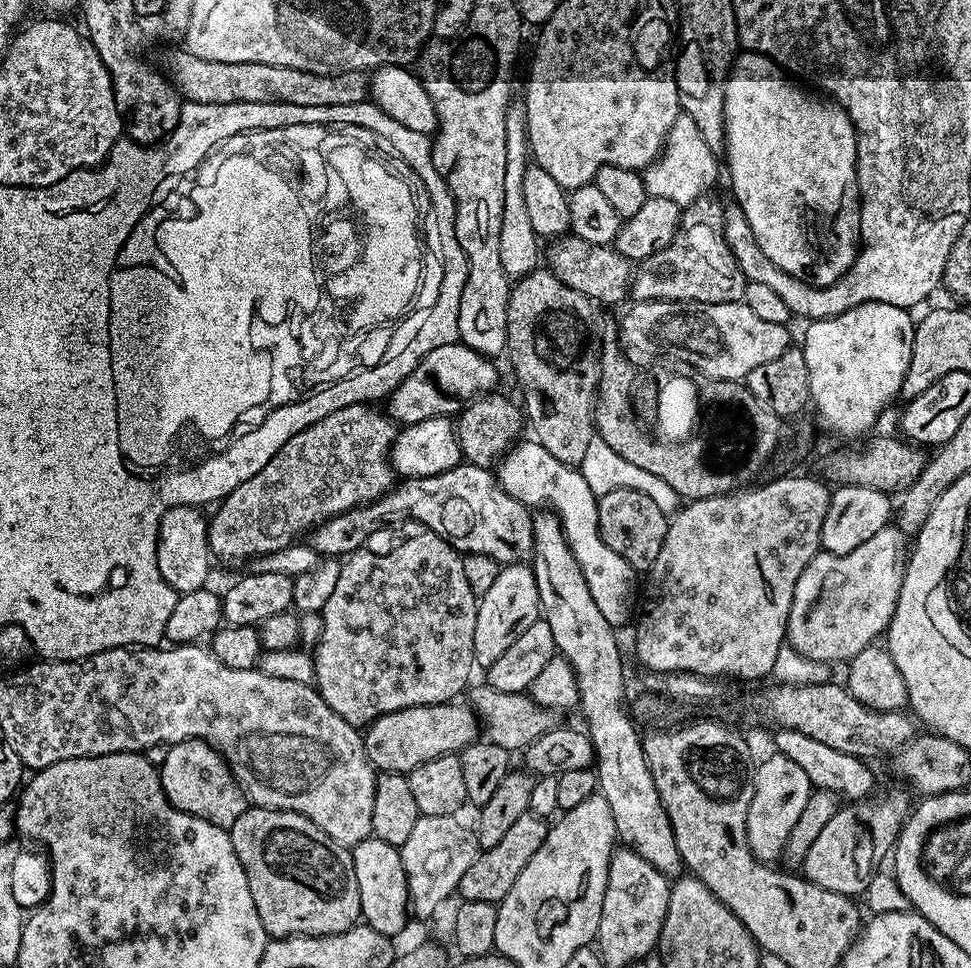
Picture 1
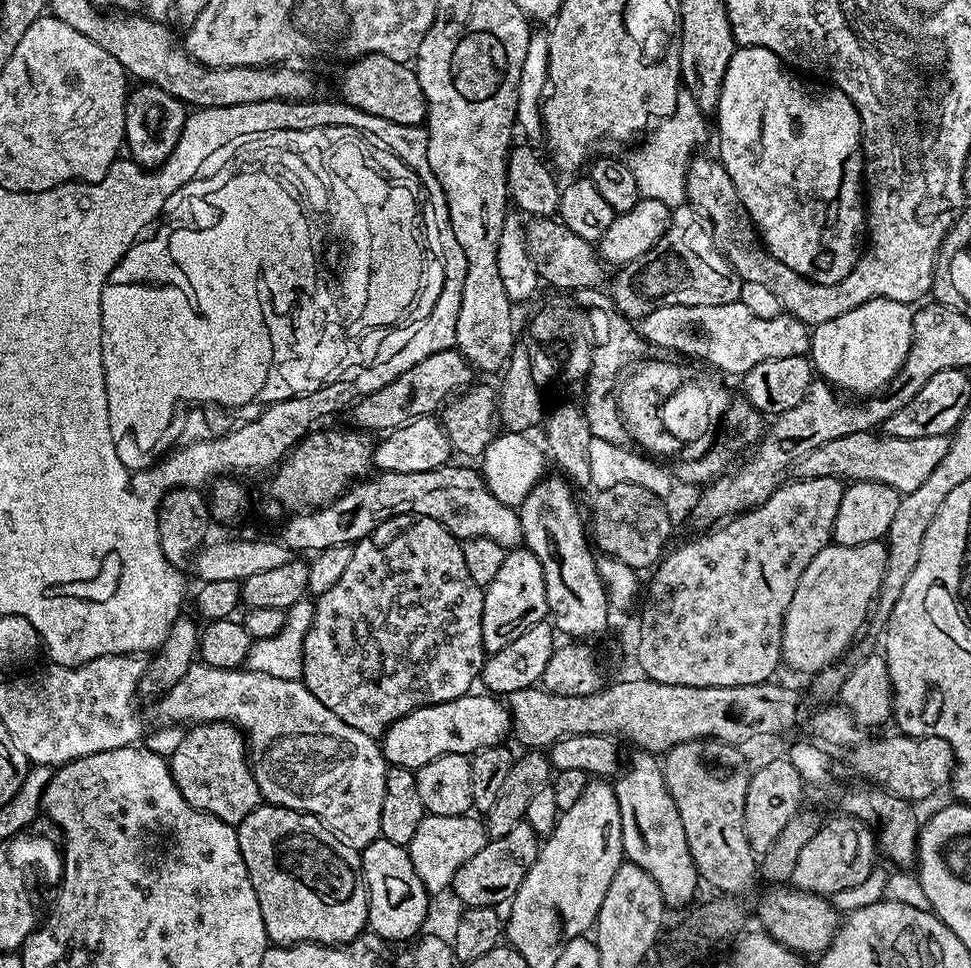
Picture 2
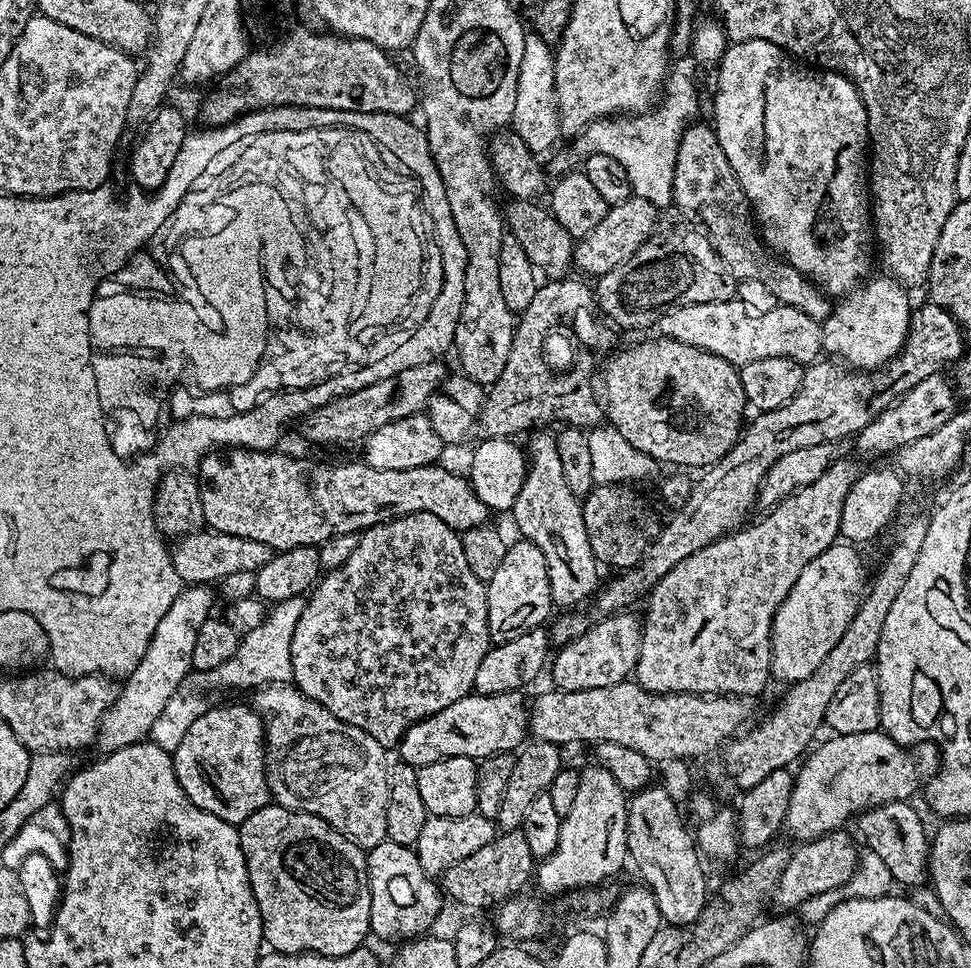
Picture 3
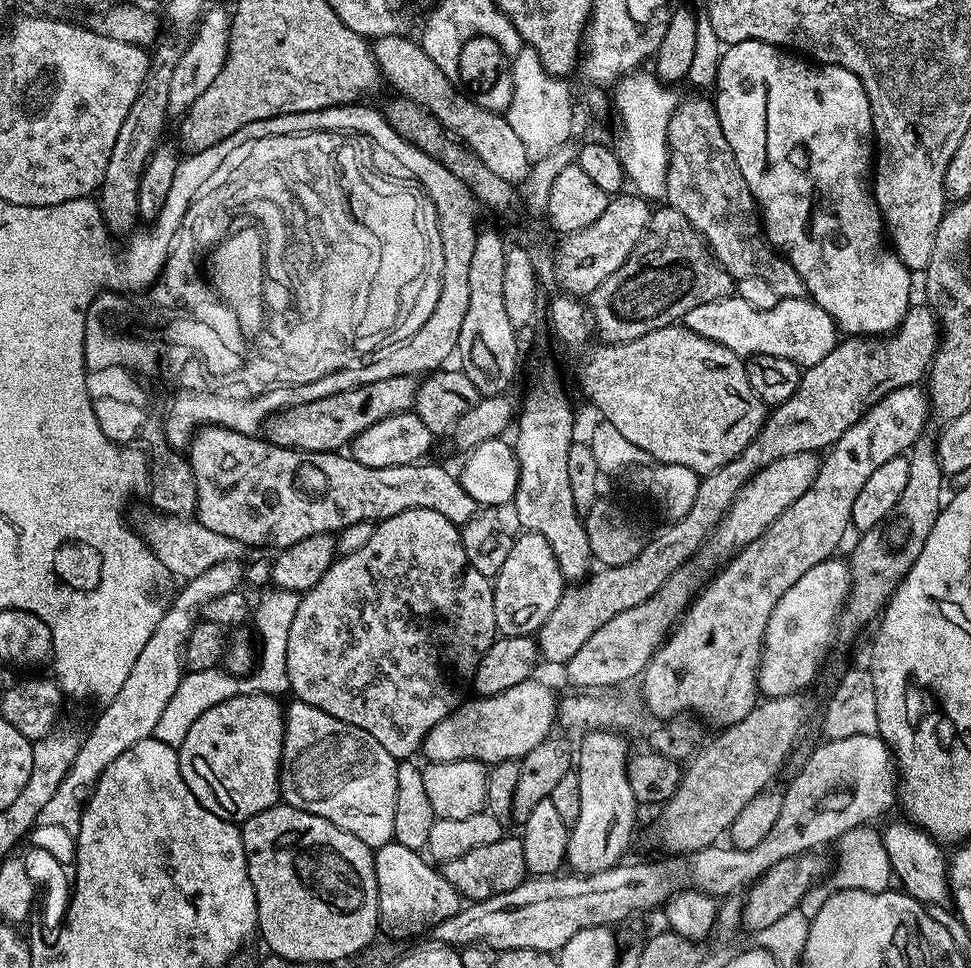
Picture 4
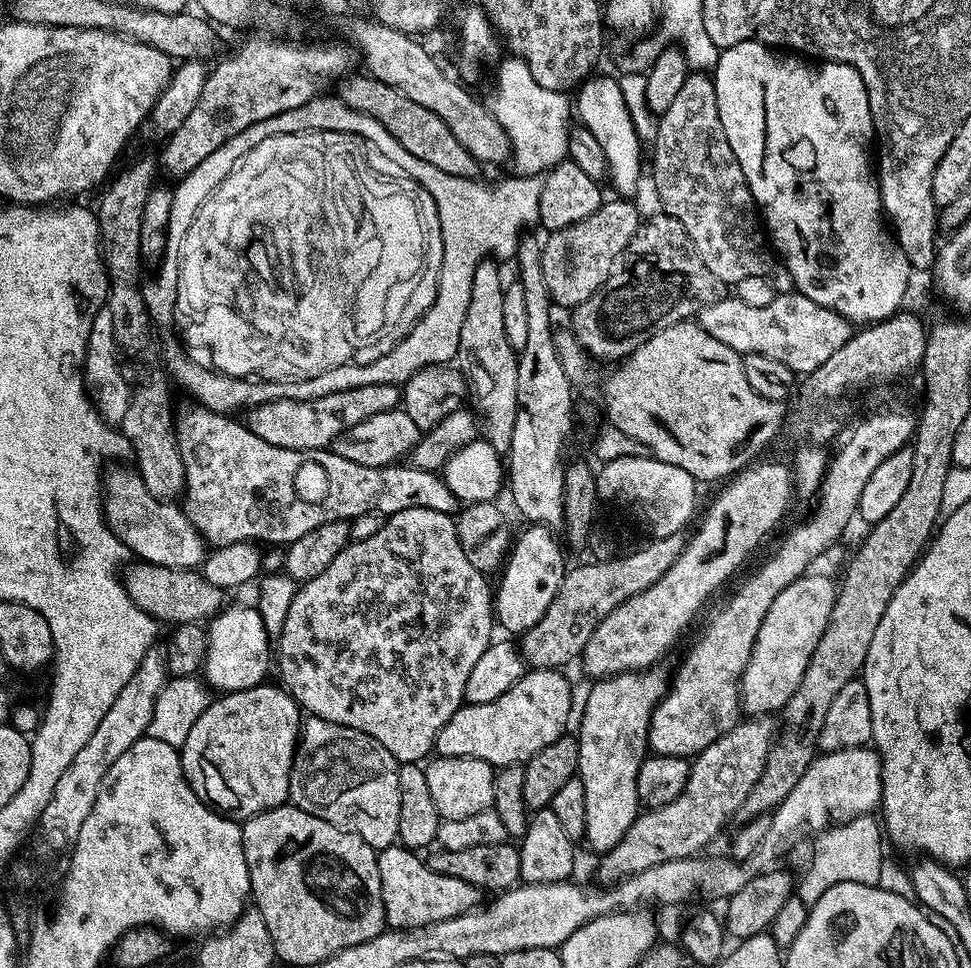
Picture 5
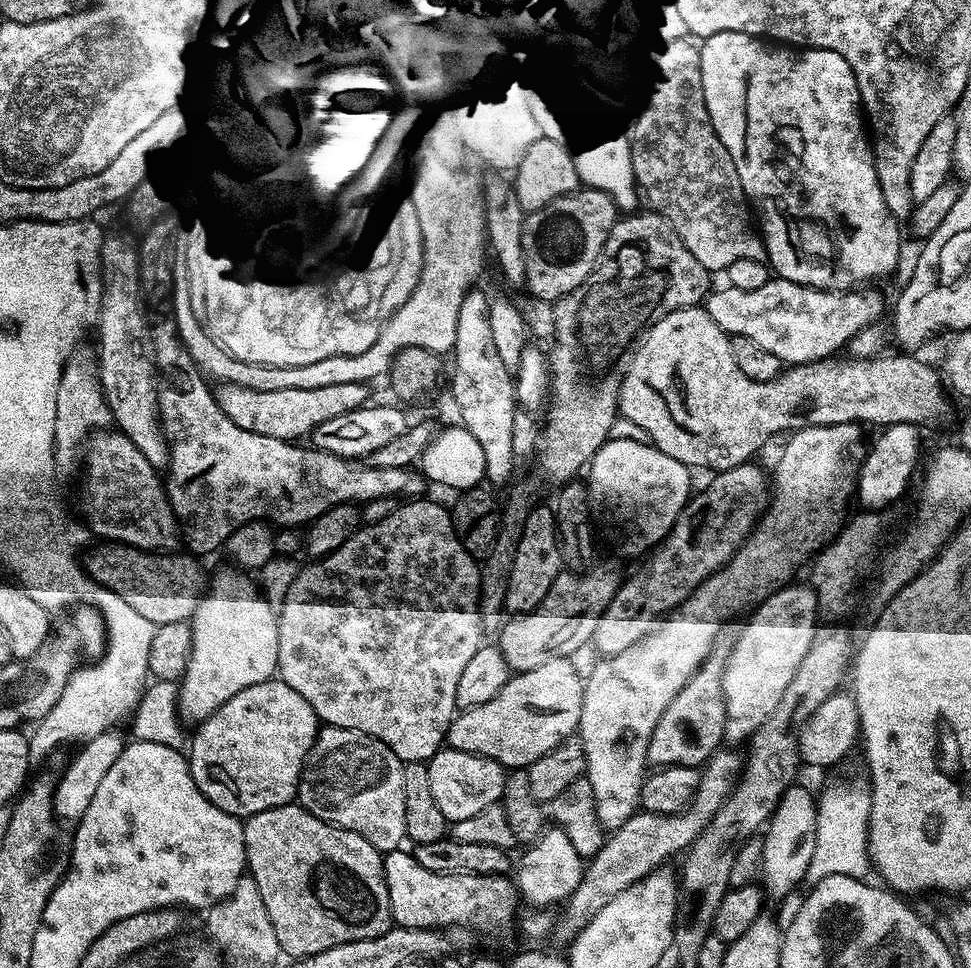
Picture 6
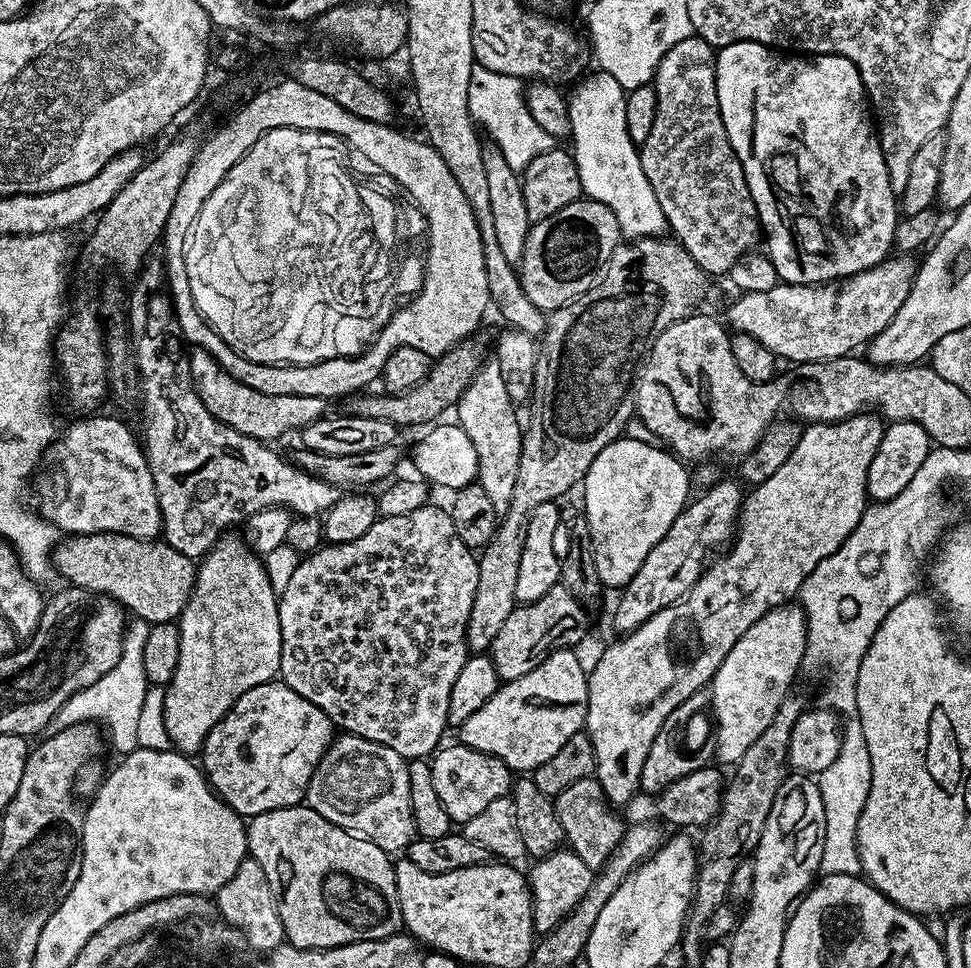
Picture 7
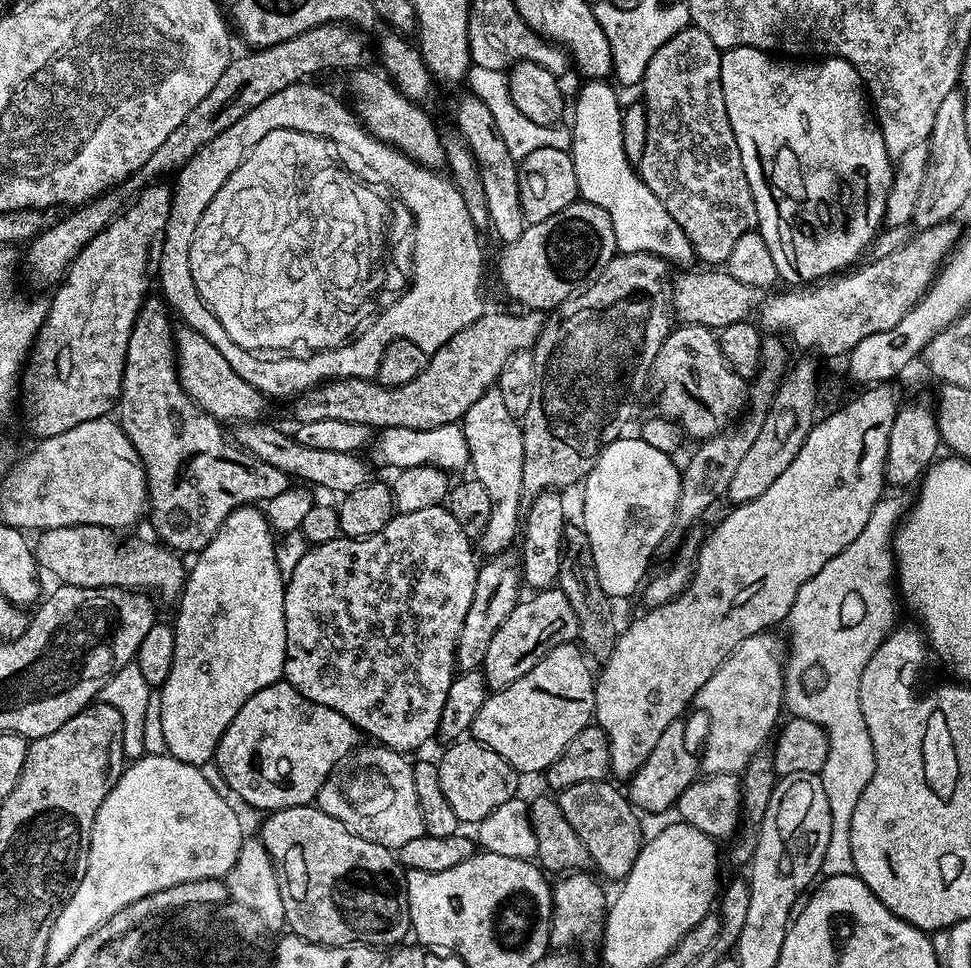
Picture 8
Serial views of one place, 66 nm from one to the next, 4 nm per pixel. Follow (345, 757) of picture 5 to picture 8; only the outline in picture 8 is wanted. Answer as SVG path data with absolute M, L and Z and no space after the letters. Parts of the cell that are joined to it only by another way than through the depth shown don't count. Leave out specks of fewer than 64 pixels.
M361 746L331 772L315 803L330 818L338 818L354 834L393 850L424 835L418 790L414 790L413 761L405 753L383 746Z

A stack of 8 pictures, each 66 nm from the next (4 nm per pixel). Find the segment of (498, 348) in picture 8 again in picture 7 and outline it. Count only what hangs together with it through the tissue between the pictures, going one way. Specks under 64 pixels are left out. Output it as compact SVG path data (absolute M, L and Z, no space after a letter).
M461 339L449 352L439 357L433 363L431 371L428 372L428 377L418 386L414 386L406 392L379 394L380 396L353 394L347 397L347 411L354 416L378 418L382 422L390 422L397 426L403 426L403 424L424 424L423 426L428 426L439 421L443 417L440 415L448 407L449 411L453 406L460 403L466 386L470 386L470 382L485 363L486 357L484 357L483 350L474 341L468 339Z

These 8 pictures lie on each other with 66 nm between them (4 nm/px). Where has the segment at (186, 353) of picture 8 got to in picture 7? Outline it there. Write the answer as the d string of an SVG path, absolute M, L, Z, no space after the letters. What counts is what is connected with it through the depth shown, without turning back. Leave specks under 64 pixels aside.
M196 348L188 357L190 374L196 387L202 406L226 426L238 430L255 440L276 442L279 436L287 432L299 433L301 428L310 426L315 420L322 420L326 415L325 397L291 396L290 394L266 394L261 390L251 389L228 373L206 349Z

